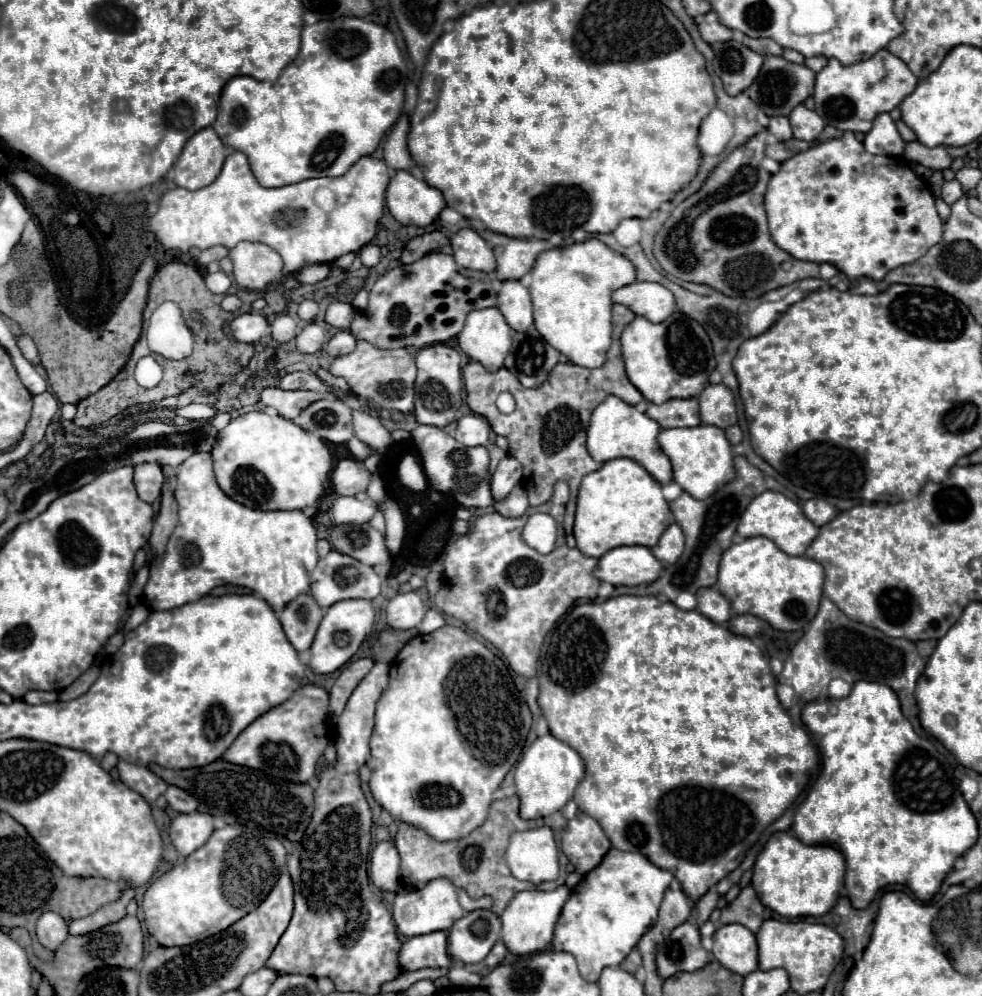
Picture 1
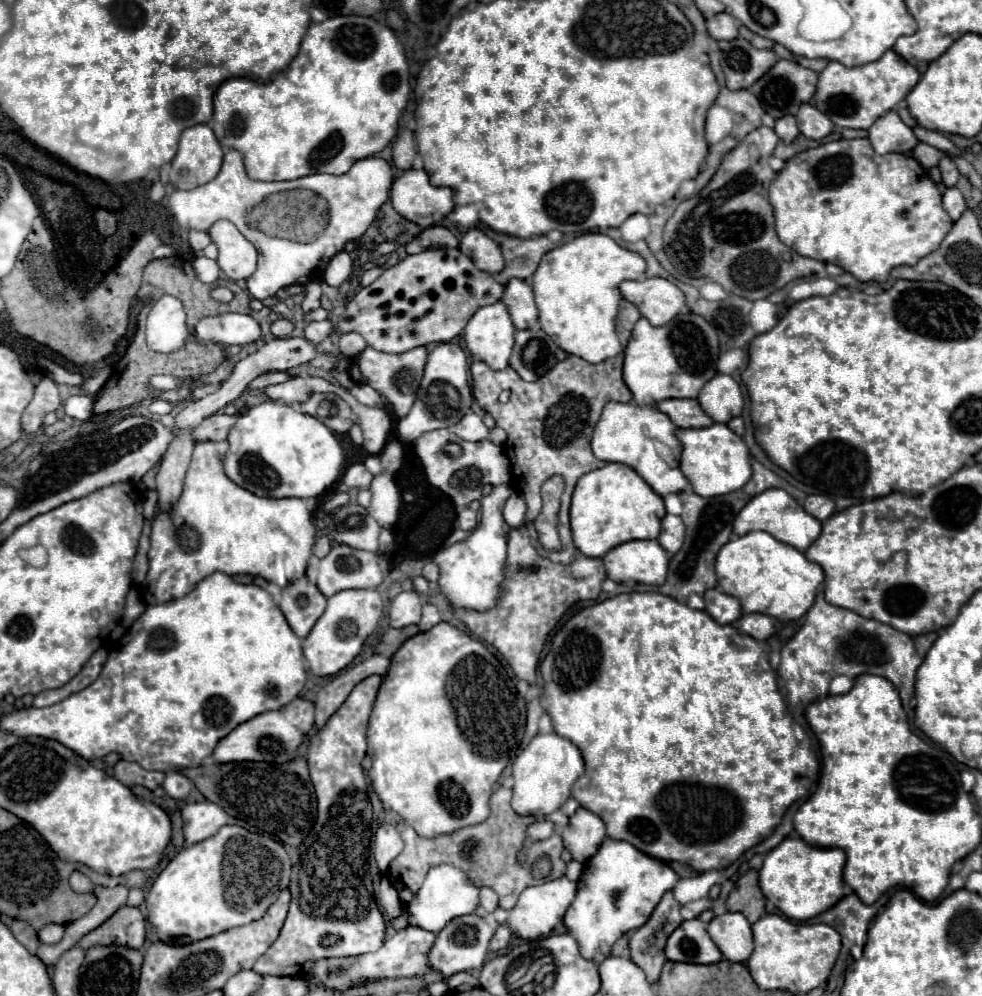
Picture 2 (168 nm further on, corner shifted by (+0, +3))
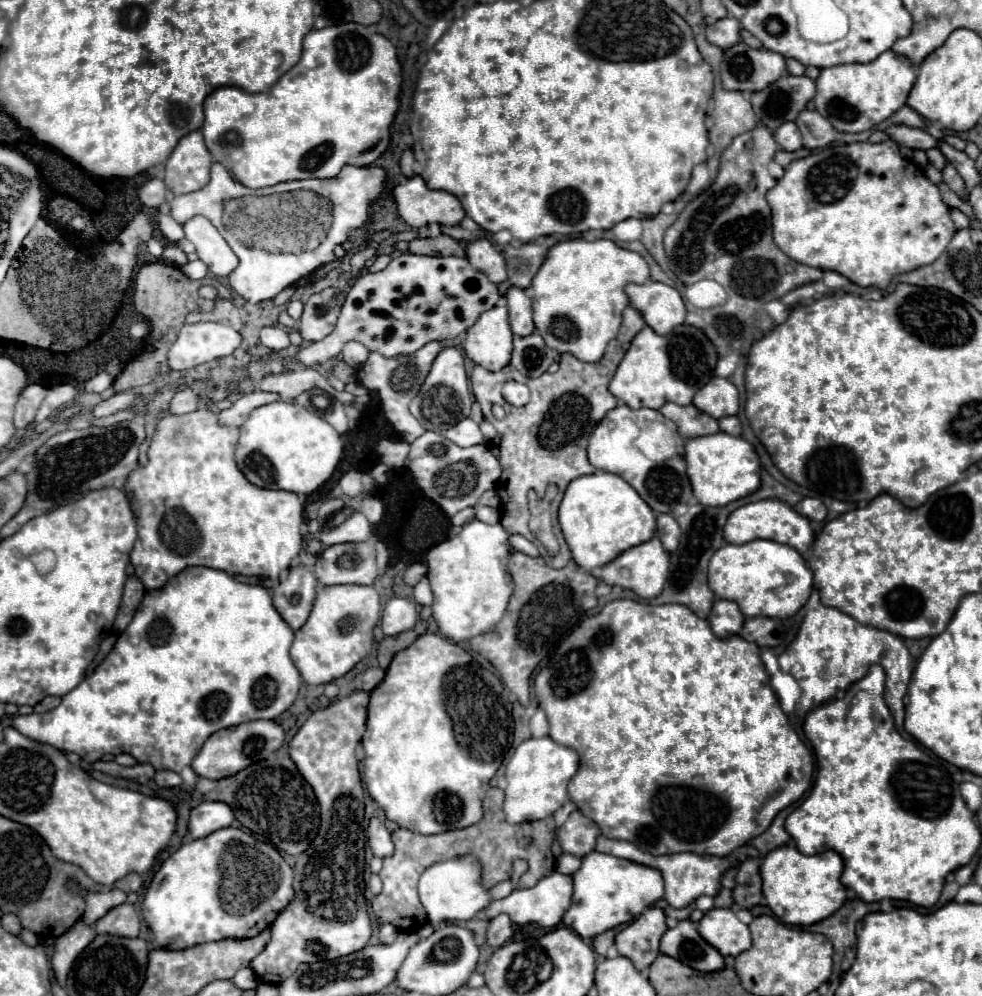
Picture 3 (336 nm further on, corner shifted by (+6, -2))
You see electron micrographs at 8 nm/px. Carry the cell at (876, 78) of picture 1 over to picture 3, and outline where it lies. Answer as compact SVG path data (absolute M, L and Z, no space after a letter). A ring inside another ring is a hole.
M885 51L871 63L849 63L821 69L817 79L815 107L837 129L847 133L861 133L891 117L907 103L909 91L915 83L915 65L893 51Z

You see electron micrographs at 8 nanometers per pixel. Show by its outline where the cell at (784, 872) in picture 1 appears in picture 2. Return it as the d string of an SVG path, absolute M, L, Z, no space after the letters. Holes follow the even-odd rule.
M785 838L763 860L759 888L787 918L809 920L829 910L843 896L845 852L841 848L815 848L801 838Z

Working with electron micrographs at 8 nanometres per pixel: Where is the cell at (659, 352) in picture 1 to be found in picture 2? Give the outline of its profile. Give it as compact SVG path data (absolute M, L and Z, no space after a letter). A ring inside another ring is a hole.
M679 314L665 326L651 326L647 318L635 322L625 348L623 380L639 404L657 404L667 398L697 398L699 390L717 374L717 332L699 314Z

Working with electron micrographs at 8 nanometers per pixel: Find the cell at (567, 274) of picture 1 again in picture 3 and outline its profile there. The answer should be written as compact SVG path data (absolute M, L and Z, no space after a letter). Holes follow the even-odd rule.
M581 237L561 241L551 247L531 285L535 327L557 353L569 351L581 361L599 361L609 341L617 337L623 311L629 305L625 285L647 279L647 261L613 241L585 241Z

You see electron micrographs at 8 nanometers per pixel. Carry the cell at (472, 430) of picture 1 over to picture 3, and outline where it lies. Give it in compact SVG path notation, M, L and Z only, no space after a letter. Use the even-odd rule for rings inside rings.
M467 417L467 419L459 421L457 425L453 425L451 429L447 429L445 437L459 447L471 447L471 445L485 443L485 437L483 437L479 425L471 417Z

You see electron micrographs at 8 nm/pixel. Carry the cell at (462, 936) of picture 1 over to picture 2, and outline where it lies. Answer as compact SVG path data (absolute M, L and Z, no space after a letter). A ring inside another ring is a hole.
M467 914L467 916L459 916L455 920L451 920L439 934L437 940L429 952L429 962L435 970L439 970L445 978L457 974L457 972L467 972L467 970L475 970L481 968L485 964L487 952L489 952L489 940L493 938L495 928L487 924L485 918L481 918L479 914Z

